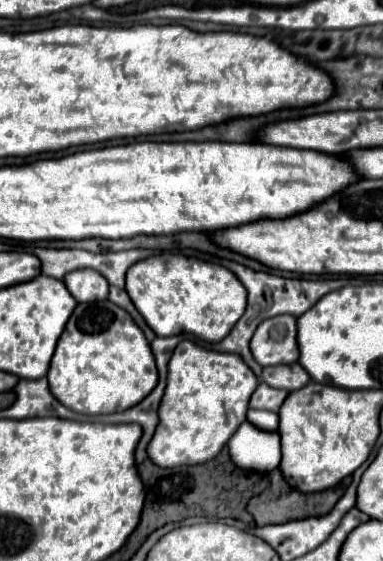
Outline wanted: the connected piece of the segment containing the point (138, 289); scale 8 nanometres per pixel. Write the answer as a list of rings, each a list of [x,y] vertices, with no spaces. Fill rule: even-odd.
[[[155,255],[137,261],[127,271],[127,293],[155,335],[189,333],[209,343],[227,337],[247,303],[247,291],[229,269],[185,255]]]

